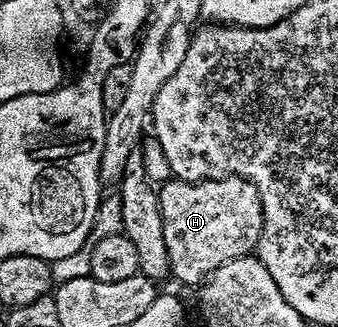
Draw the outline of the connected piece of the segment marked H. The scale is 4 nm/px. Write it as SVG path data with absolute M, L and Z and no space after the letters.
M230 175L224 179L206 179L190 183L184 179L168 178L168 183L158 188L161 224L164 229L165 247L168 250L170 274L183 283L198 285L213 269L234 259L252 254L263 236L263 206L257 189L247 179Z

